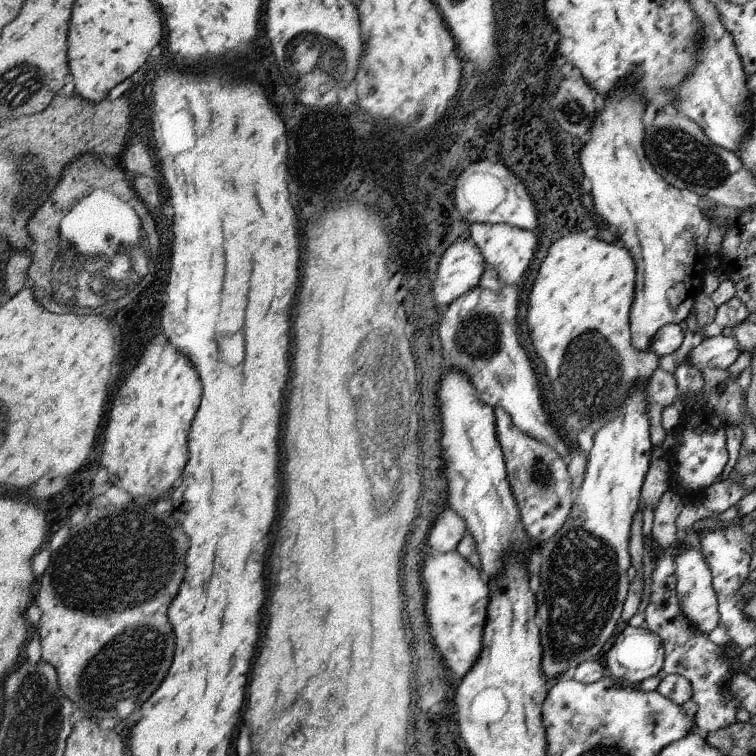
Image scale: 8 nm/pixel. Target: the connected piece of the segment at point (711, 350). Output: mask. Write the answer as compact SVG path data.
M719 334L699 342L687 356L687 364L697 372L703 370L727 370L739 358L739 344L731 334Z

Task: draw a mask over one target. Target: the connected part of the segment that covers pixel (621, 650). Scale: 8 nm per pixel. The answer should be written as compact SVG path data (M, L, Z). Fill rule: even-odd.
M625 624L621 628L621 632L617 634L615 644L605 654L605 666L611 674L611 678L615 682L623 682L623 684L631 684L631 686L637 686L645 678L657 676L657 672L663 670L663 662L665 662L665 646L661 642L661 636L647 630L645 626L633 628L633 626Z

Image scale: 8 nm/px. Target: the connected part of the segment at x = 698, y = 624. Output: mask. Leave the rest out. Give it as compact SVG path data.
M679 546L675 552L675 592L677 592L677 602L681 608L681 614L691 622L691 626L699 632L699 634L709 634L715 626L719 626L719 602L717 602L717 594L713 590L713 580L711 580L711 572L707 568L707 562L703 558L701 552L697 550L689 550L685 546Z

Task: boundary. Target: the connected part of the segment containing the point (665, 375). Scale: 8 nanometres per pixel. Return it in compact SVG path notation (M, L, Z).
M655 370L655 374L647 380L647 400L649 400L649 424L651 424L651 444L655 448L661 446L663 440L663 426L661 426L661 410L669 404L673 404L677 396L677 382L673 374L665 370Z

